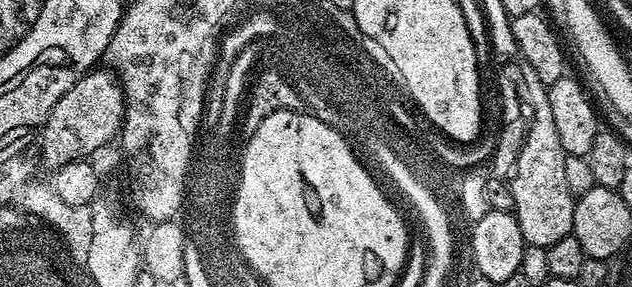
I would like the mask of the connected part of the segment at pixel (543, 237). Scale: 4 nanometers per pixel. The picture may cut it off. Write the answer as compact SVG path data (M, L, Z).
M526 103L530 110L530 124L524 137L524 145L517 156L510 188L514 199L514 216L529 246L547 247L572 232L572 206L574 192L568 186L569 158L558 139L558 127L554 127L554 115L550 105Z

